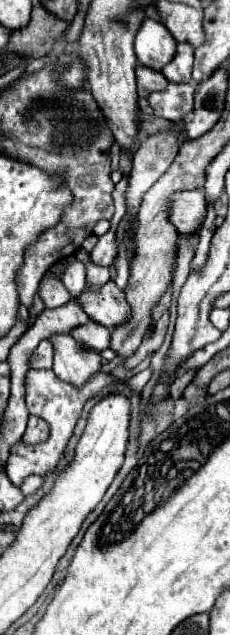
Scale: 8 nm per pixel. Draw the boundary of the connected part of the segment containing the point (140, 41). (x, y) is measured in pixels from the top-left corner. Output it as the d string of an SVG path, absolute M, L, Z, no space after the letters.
M146 17L136 33L134 49L142 65L160 71L174 57L176 41L170 31L162 23L158 23L158 19Z

